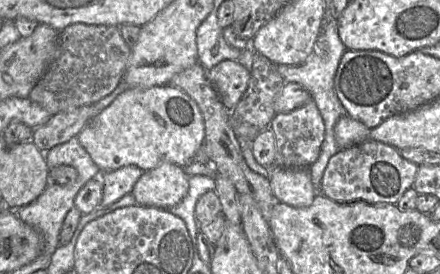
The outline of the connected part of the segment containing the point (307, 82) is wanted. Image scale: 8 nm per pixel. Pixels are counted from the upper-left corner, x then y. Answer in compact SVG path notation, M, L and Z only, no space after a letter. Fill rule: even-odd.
M332 18L332 20L326 21L323 24L321 34L324 37L324 56L319 56L313 51L301 64L276 65L278 72L283 77L285 83L294 82L305 87L310 93L311 98L315 101L324 122L325 137L321 146L320 155L316 162L308 167L311 174L312 184L317 191L320 189L320 183L330 158L341 149L335 139L334 127L338 119L346 114L346 111L334 90L334 77L340 59L343 53L347 50L338 35L337 19Z

